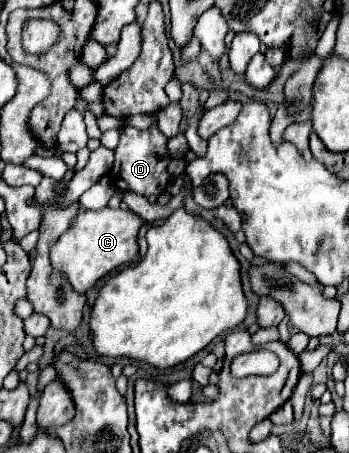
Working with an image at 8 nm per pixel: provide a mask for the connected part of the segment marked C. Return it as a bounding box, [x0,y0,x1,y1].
[50,208,144,292]

